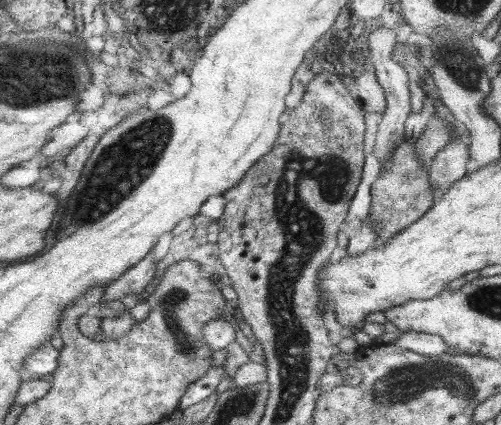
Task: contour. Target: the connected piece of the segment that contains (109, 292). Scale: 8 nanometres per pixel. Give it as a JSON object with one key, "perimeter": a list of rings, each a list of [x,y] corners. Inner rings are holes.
{"perimeter":[[[148,252],[133,267],[128,268],[118,279],[108,282],[102,289],[100,302],[121,301],[123,297],[136,292],[140,294],[144,287],[150,283],[152,275],[156,271],[156,264],[152,258],[152,252]]]}

